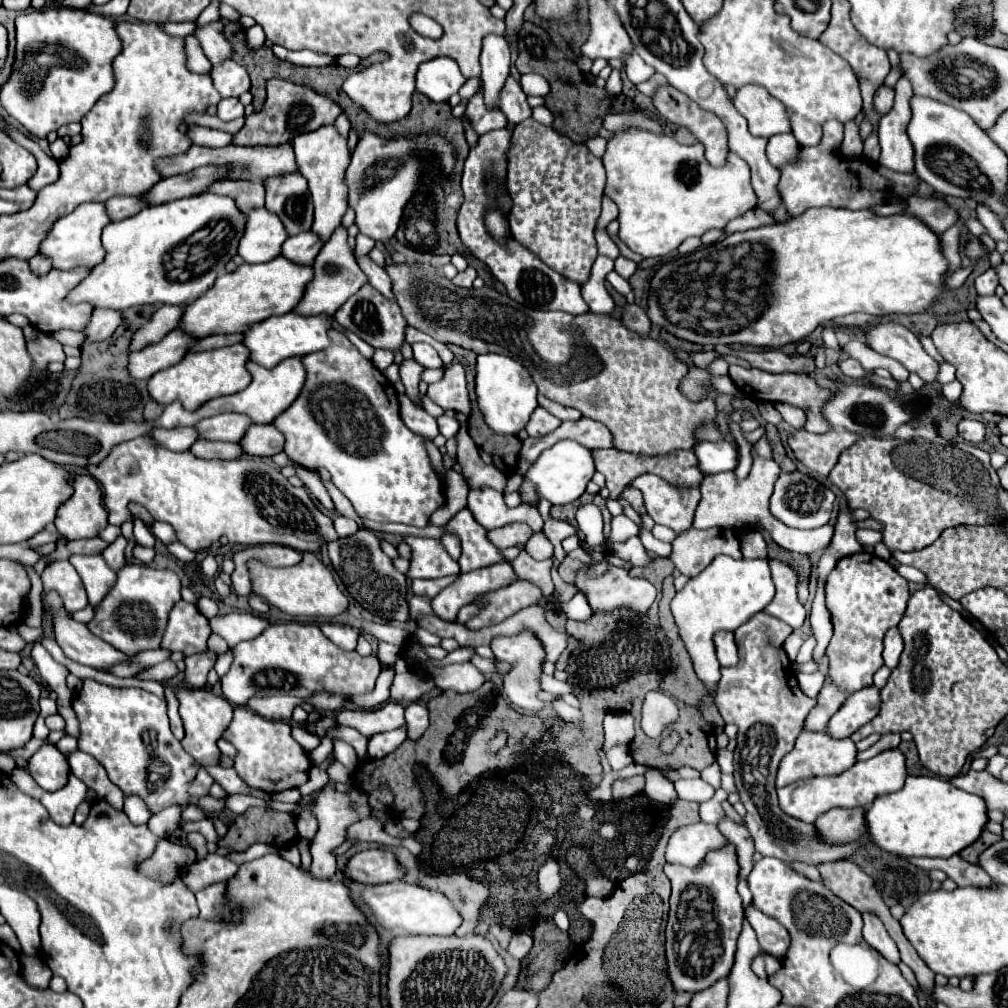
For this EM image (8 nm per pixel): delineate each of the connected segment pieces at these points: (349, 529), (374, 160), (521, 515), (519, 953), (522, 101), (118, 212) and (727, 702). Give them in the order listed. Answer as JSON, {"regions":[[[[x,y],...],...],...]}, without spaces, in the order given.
{"regions":[[[[335,516],[333,524],[335,524],[335,530],[339,536],[353,536],[359,530],[359,524],[351,518],[345,518],[345,516]]],[[[367,132],[359,140],[359,144],[353,152],[353,162],[349,164],[347,174],[345,174],[345,182],[349,188],[347,202],[355,210],[355,216],[357,216],[355,224],[359,228],[359,232],[377,242],[383,242],[390,252],[395,251],[391,238],[399,228],[403,206],[411,198],[411,192],[415,192],[415,188],[417,188],[421,164],[413,158],[413,154],[419,154],[421,150],[435,154],[437,160],[441,162],[445,174],[451,172],[453,162],[455,162],[453,146],[437,134],[425,134],[415,140],[407,140],[407,138],[381,140],[379,136]]],[[[477,488],[469,492],[469,504],[467,508],[473,512],[475,520],[485,530],[495,530],[501,526],[507,526],[511,522],[525,522],[535,532],[543,528],[543,520],[537,512],[537,508],[531,508],[527,504],[521,504],[517,508],[509,508],[503,502],[503,494],[493,488]]],[[[515,934],[509,942],[509,948],[507,948],[507,952],[511,956],[515,956],[517,960],[525,958],[529,950],[531,950],[531,936],[527,936],[527,934]]],[[[507,78],[507,84],[501,92],[501,110],[505,112],[511,126],[527,120],[531,116],[531,106],[527,104],[527,96],[521,90],[519,82],[515,78]]],[[[115,196],[105,202],[105,208],[107,208],[107,216],[111,220],[123,220],[123,218],[129,218],[129,216],[137,214],[139,210],[143,210],[145,202],[141,202],[139,196]]],[[[763,612],[751,616],[745,624],[741,624],[733,634],[735,634],[735,642],[739,648],[739,664],[735,668],[721,668],[721,680],[717,684],[717,696],[715,696],[715,704],[723,716],[723,720],[727,724],[735,724],[739,728],[737,732],[737,748],[735,748],[735,758],[733,758],[733,766],[735,766],[735,786],[737,792],[741,796],[741,802],[747,810],[745,816],[745,826],[753,836],[755,842],[755,850],[763,856],[775,856],[787,864],[801,860],[801,862],[809,862],[809,864],[819,864],[819,862],[827,862],[827,860],[839,860],[839,858],[851,858],[851,854],[855,852],[855,844],[843,844],[843,846],[825,846],[817,840],[817,832],[813,824],[803,824],[801,820],[795,820],[787,814],[783,814],[779,810],[777,804],[777,792],[775,792],[775,772],[779,768],[779,762],[783,756],[787,756],[793,746],[797,736],[803,730],[803,720],[807,716],[807,712],[815,706],[815,700],[807,698],[797,684],[795,672],[791,668],[791,660],[787,658],[785,650],[783,650],[783,642],[785,638],[791,634],[793,630],[783,624],[781,620],[775,620],[773,616],[767,616]]]]}

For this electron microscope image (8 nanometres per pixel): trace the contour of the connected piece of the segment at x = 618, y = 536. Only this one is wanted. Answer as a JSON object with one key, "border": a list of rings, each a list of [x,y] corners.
{"border":[[[615,516],[611,520],[611,534],[609,534],[607,542],[601,544],[603,552],[605,554],[609,552],[609,542],[625,542],[631,536],[637,536],[637,524],[627,516]]]}

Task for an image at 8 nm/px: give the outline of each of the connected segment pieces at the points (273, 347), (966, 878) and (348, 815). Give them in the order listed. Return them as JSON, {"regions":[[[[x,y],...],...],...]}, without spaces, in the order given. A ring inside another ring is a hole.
{"regions":[[[[295,312],[283,314],[283,316],[271,316],[263,322],[251,324],[245,332],[243,332],[243,346],[249,348],[249,360],[271,368],[275,364],[279,364],[285,358],[291,356],[305,356],[311,352],[321,352],[329,346],[329,336],[327,330],[331,328],[331,316],[327,314],[319,314],[319,316],[299,316]]],[[[957,854],[951,858],[915,858],[911,860],[915,866],[919,866],[921,870],[933,870],[939,868],[943,870],[959,888],[963,886],[975,886],[975,888],[993,888],[991,878],[977,866],[971,862],[965,862],[963,858],[959,858]]],[[[353,788],[349,794],[341,794],[341,792],[333,792],[333,790],[319,790],[313,794],[307,794],[301,798],[299,802],[301,808],[309,810],[317,822],[319,822],[319,832],[311,844],[311,856],[313,856],[313,864],[311,864],[311,876],[321,878],[321,880],[329,880],[333,876],[333,864],[335,864],[335,856],[333,850],[339,848],[345,840],[345,826],[357,822],[359,818],[365,818],[369,814],[369,806],[367,806],[367,796],[363,796],[363,792],[359,792],[357,788]],[[351,802],[357,804],[357,810],[351,810]]]]}

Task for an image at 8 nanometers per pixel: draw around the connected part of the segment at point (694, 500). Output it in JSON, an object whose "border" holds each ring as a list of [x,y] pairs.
{"border":[[[641,474],[631,482],[631,486],[641,490],[645,510],[655,522],[675,532],[691,526],[693,512],[699,504],[697,486],[679,488],[655,474]]]}

